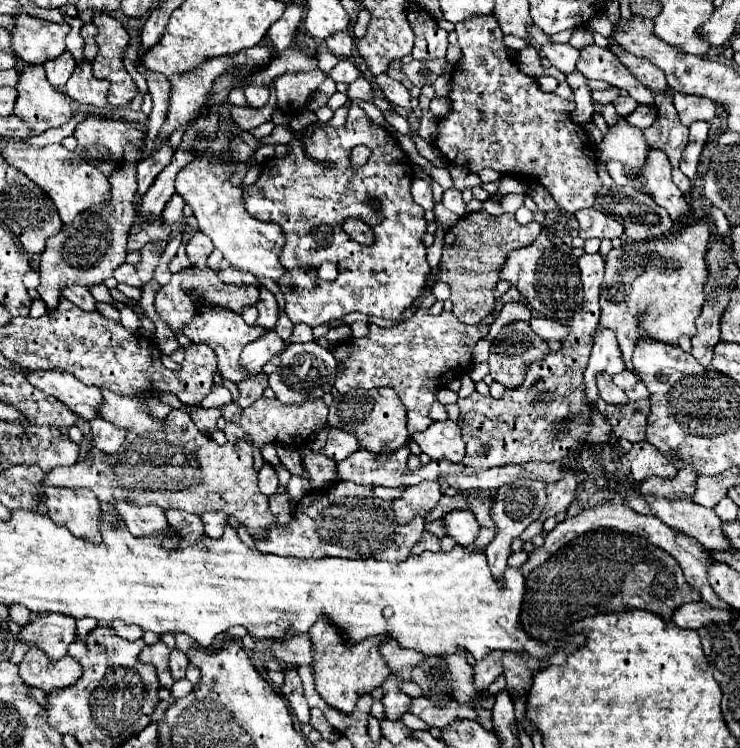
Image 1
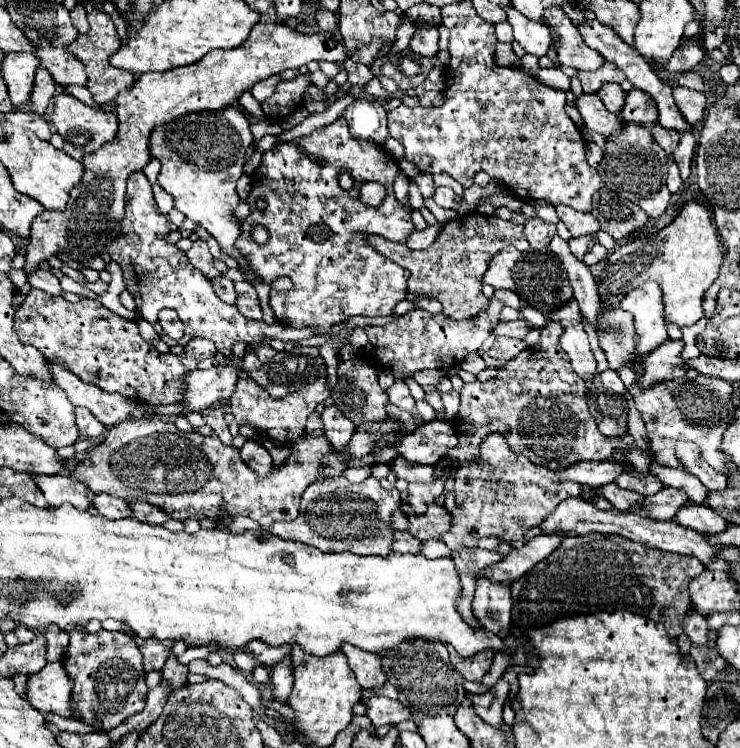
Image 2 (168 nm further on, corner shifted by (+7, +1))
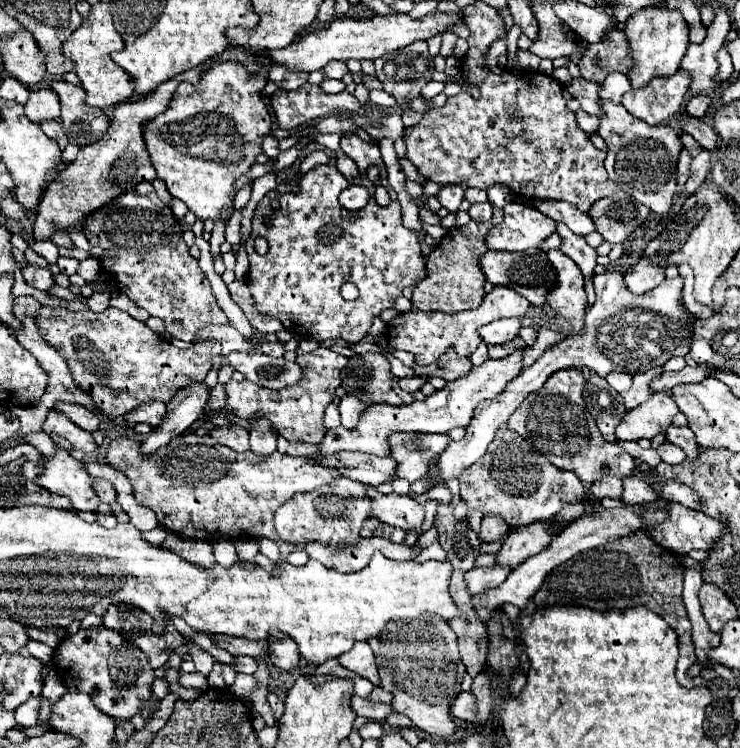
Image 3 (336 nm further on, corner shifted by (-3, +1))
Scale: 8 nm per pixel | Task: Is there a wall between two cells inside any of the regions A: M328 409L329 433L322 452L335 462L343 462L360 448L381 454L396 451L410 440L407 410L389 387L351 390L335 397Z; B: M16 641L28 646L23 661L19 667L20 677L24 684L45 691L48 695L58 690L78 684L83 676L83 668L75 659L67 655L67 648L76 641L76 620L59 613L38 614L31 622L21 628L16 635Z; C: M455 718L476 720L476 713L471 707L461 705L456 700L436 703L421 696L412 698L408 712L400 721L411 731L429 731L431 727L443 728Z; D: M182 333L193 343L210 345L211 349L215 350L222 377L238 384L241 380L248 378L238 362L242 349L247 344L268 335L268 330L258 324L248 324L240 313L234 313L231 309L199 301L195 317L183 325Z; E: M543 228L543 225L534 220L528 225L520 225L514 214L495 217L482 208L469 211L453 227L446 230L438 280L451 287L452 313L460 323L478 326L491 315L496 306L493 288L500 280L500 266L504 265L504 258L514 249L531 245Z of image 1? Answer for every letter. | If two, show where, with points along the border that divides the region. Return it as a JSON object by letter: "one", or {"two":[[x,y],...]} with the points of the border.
{"A":{"two":[[329,428],[335,426],[345,431],[353,432],[358,437],[361,447]]},"B":{"two":[[29,648],[38,648],[49,659],[53,660],[58,659],[64,654],[66,655]]},"C":{"two":[[407,712],[411,712],[420,718],[430,728]]},"D":"one","E":"one"}

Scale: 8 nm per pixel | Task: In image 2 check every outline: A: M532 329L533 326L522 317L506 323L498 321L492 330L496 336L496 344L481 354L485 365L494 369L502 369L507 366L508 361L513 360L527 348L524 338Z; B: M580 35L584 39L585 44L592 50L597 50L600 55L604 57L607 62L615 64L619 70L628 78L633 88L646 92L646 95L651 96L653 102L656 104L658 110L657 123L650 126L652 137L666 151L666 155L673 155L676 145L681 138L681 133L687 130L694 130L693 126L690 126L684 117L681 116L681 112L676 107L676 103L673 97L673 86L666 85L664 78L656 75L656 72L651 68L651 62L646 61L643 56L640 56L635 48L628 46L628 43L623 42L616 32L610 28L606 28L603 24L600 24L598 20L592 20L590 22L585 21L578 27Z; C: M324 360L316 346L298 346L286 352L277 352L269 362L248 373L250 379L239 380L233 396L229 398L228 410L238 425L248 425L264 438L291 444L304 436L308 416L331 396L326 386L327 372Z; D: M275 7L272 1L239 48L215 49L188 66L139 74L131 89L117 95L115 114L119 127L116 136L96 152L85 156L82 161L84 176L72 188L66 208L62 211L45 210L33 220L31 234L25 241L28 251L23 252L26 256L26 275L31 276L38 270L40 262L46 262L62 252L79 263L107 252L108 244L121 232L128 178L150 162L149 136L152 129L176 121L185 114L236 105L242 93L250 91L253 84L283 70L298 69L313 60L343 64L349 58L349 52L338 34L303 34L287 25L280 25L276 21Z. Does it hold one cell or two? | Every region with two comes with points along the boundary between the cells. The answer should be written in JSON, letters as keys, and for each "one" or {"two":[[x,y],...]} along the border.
{"A":{"two":[[496,337],[510,336],[523,340]]},"B":{"two":[[657,123],[676,129],[680,133]]},"C":{"two":[[323,368],[311,383],[281,399],[270,396],[250,379]]},"D":"one"}

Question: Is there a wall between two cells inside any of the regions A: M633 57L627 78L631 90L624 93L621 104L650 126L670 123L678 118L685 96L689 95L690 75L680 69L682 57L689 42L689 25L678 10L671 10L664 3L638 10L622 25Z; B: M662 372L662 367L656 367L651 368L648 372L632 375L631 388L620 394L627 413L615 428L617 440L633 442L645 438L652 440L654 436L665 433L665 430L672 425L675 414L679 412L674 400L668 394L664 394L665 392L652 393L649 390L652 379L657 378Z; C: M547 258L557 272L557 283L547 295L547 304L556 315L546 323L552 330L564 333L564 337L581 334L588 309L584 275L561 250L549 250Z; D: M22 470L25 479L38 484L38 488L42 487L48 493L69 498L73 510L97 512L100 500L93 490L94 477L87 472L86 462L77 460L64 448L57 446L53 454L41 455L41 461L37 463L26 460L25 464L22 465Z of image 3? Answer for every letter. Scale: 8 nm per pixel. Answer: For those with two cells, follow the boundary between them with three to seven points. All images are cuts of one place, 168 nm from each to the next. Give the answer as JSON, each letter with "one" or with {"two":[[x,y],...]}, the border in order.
{"A":{"two":[[679,69],[669,76],[654,77],[644,87],[631,88]]},"B":{"two":[[652,395],[639,404],[627,412]]},"C":"one","D":"one"}

